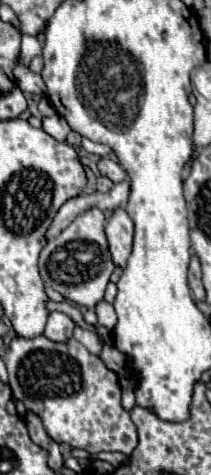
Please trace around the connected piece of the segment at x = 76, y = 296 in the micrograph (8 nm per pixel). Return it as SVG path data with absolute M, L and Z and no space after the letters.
M89 208L87 212L79 214L57 238L49 240L39 254L39 272L45 286L55 288L63 298L69 298L83 308L93 308L103 300L103 292L115 270L103 228L103 212L99 208Z

